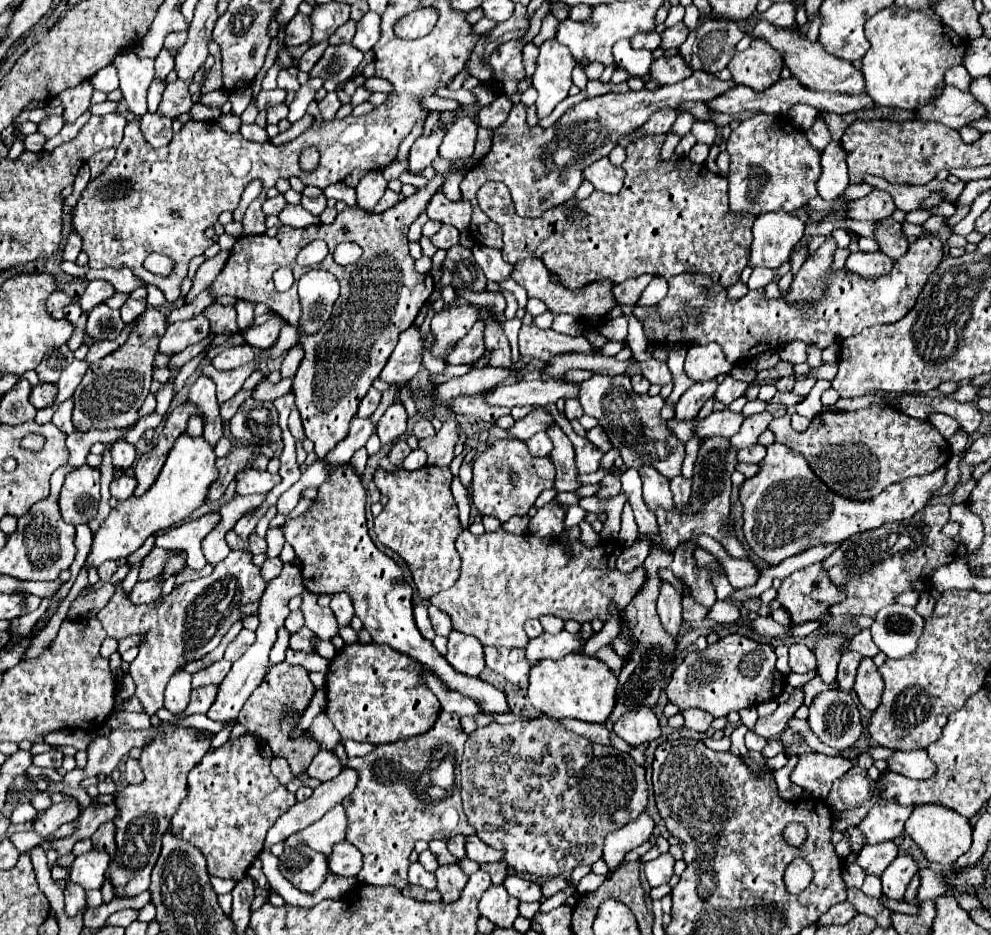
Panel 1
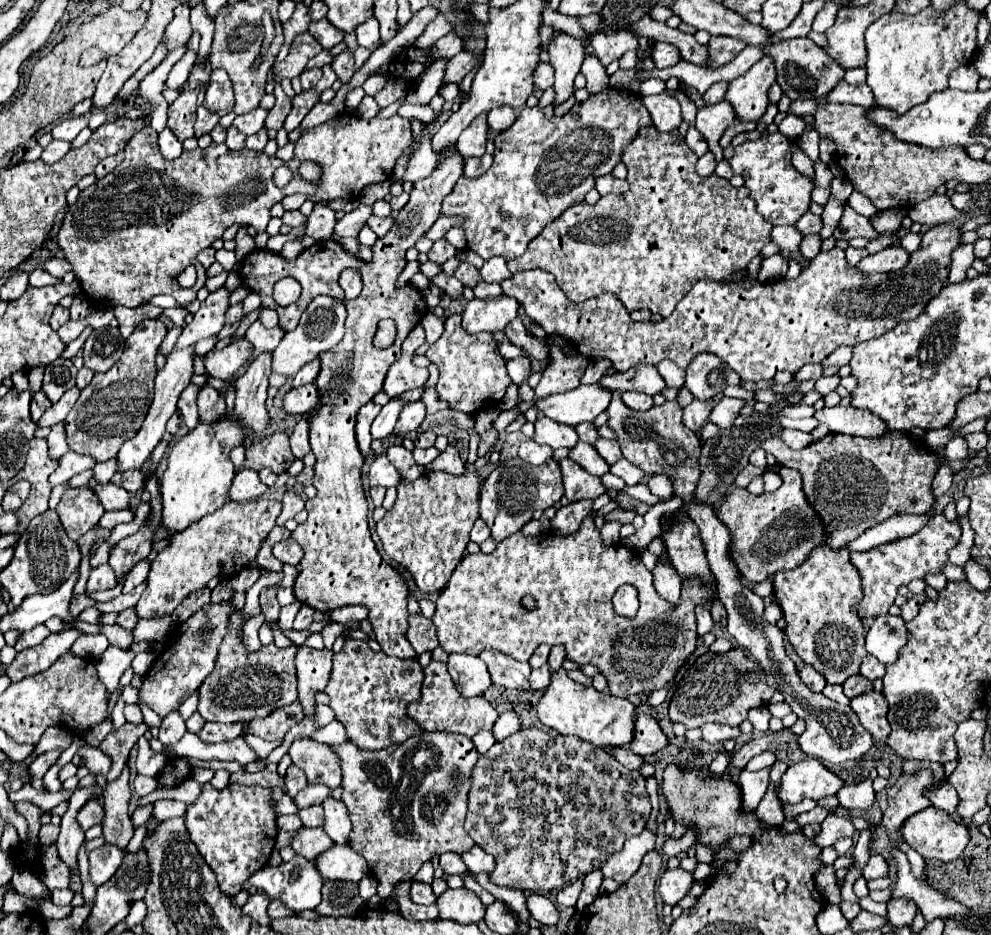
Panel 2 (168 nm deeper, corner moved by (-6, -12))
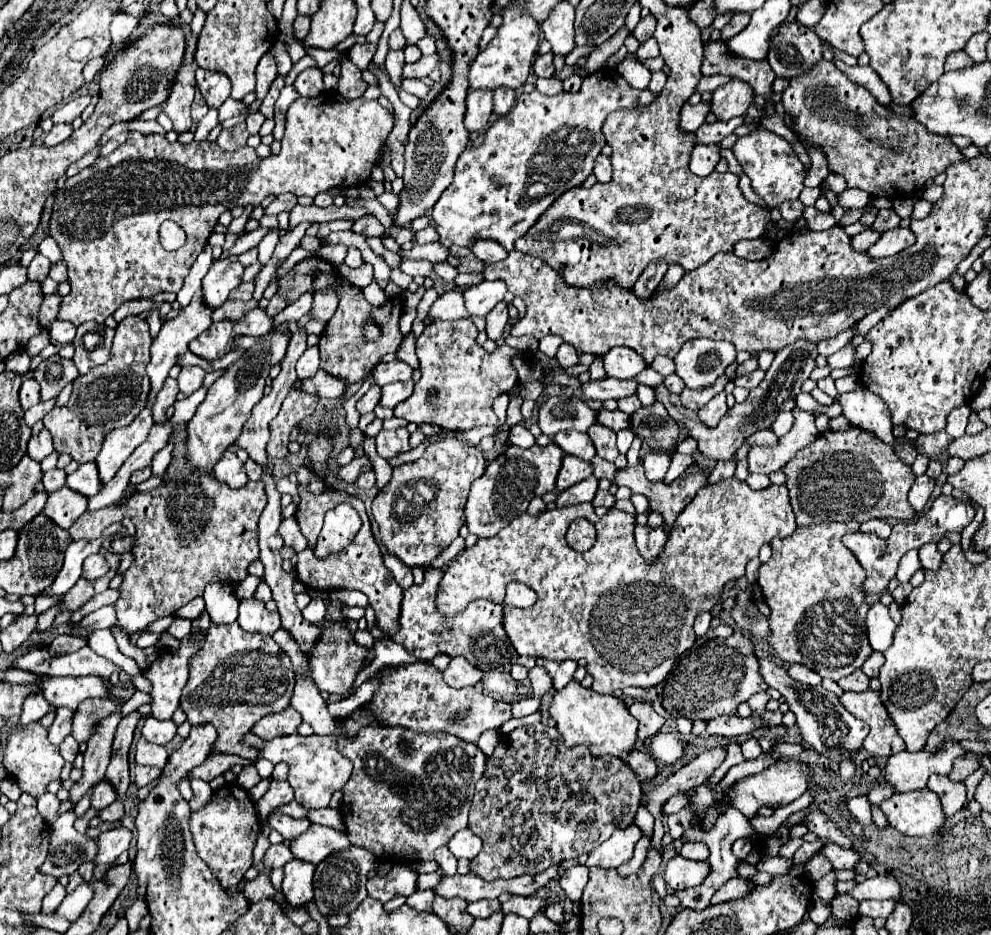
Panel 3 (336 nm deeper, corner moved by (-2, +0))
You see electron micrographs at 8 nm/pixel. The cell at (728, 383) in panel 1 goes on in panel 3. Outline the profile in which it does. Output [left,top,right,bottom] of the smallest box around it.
[699,392,727,426]

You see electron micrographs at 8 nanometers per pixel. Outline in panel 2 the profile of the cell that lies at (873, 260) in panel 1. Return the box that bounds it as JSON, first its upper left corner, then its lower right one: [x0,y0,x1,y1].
[857,246,909,274]

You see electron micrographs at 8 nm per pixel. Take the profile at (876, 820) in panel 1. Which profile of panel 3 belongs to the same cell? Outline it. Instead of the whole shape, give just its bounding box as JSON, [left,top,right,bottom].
[885,742,965,792]

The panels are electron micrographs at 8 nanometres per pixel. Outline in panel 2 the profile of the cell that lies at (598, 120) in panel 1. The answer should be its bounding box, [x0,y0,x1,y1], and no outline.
[441,88,651,260]

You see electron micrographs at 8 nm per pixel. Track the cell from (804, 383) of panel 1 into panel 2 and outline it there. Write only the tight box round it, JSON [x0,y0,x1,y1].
[815,374,839,396]

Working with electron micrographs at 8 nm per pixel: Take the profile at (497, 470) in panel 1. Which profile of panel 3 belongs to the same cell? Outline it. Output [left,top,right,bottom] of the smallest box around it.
[465,444,563,538]

